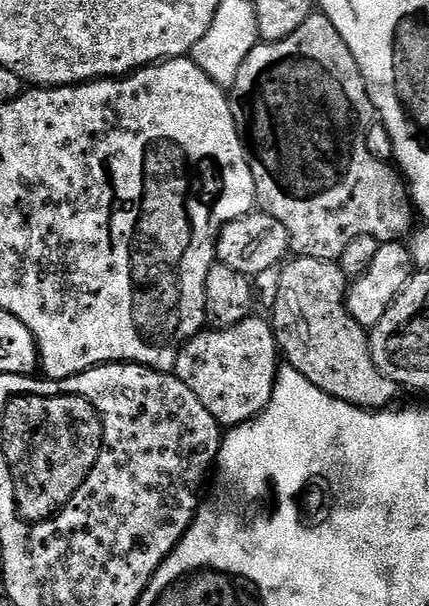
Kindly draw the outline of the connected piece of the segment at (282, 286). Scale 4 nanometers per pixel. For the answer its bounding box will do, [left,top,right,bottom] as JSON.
[270,257,398,410]

